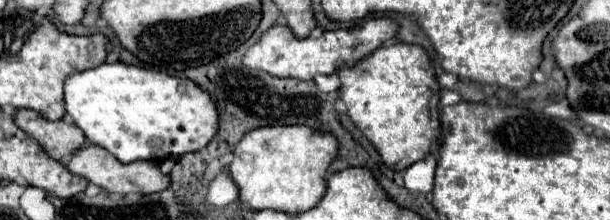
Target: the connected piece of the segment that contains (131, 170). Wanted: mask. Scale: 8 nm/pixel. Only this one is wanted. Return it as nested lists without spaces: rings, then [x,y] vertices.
[[[86,145],[80,147],[72,159],[66,165],[74,175],[84,177],[86,181],[102,187],[106,193],[118,193],[118,195],[130,195],[130,193],[142,193],[142,195],[150,195],[150,193],[158,193],[164,191],[170,183],[168,175],[160,173],[158,163],[156,161],[136,161],[130,165],[122,165],[118,159],[114,159],[108,151],[104,151],[102,147],[96,145]]]

